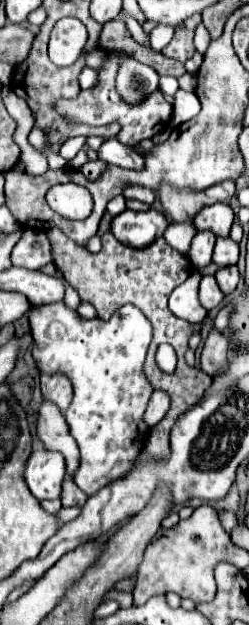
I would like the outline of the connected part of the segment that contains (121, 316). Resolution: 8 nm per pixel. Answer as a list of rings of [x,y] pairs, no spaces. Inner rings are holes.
[[[53,303],[53,307],[33,307],[29,313],[29,323],[35,341],[33,357],[37,361],[37,367],[45,373],[63,371],[73,383],[75,395],[69,409],[65,411],[69,433],[77,441],[81,451],[81,463],[73,473],[73,481],[87,495],[95,495],[101,487],[109,485],[113,479],[121,479],[121,475],[129,471],[133,459],[137,459],[137,451],[143,449],[143,443],[147,439],[149,427],[143,423],[143,413],[153,389],[143,375],[143,361],[151,343],[151,323],[133,305],[121,307],[109,321],[87,321],[77,311],[65,307],[65,303]]]

